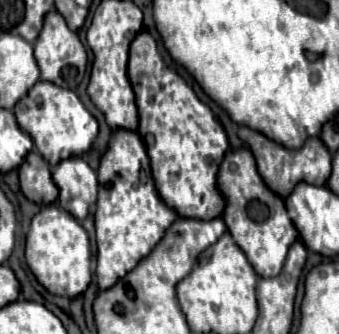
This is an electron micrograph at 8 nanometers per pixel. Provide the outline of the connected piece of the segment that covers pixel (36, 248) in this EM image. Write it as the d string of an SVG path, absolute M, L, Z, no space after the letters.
M59 205L43 207L33 219L25 241L25 259L37 281L53 295L77 297L91 283L91 251L83 225Z

